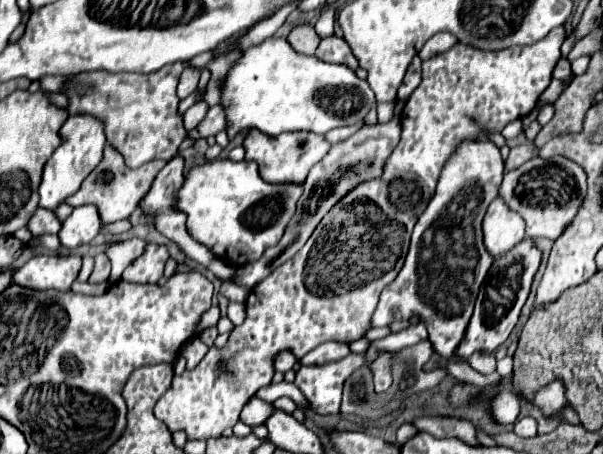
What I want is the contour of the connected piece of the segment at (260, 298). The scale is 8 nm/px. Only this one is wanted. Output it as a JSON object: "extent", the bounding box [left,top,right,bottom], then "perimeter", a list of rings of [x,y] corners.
{"extent":[154,26,564,438],"perimeter":[[[558,26],[532,46],[478,50],[458,44],[452,50],[422,62],[422,84],[408,98],[406,104],[410,106],[404,106],[406,120],[402,120],[402,140],[390,154],[382,178],[366,182],[342,198],[342,202],[322,218],[304,248],[250,290],[244,324],[232,330],[224,348],[212,346],[194,370],[174,376],[168,392],[154,406],[156,418],[164,420],[170,432],[184,430],[188,438],[218,438],[224,428],[232,428],[238,422],[242,406],[262,386],[272,382],[276,354],[288,350],[300,360],[322,342],[348,342],[362,336],[376,310],[380,292],[398,276],[404,264],[412,228],[426,208],[426,202],[434,196],[440,170],[454,152],[454,146],[466,138],[488,140],[488,132],[500,132],[508,122],[530,114],[540,94],[550,86],[552,70],[560,60],[562,42],[564,28]]]}

